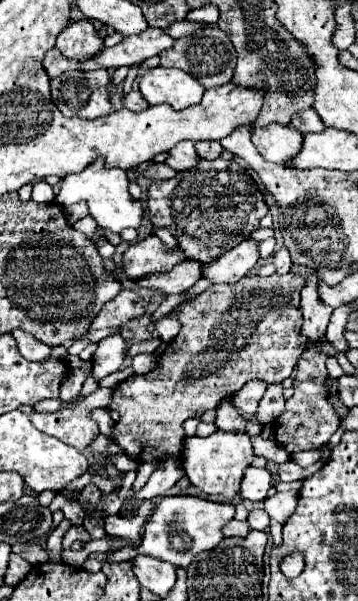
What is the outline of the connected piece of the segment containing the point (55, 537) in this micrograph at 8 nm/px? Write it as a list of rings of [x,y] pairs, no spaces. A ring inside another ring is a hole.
[[[63,518],[61,520],[61,524],[47,536],[47,548],[51,550],[51,560],[55,560],[55,562],[61,562],[61,540],[63,540],[63,536],[65,536],[65,532],[71,528],[71,522],[67,520],[67,518]]]

